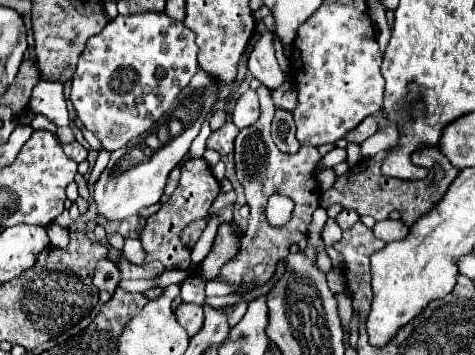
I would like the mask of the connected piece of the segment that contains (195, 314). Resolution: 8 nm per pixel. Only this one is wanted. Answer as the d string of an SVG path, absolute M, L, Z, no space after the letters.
M181 304L177 308L177 320L189 336L195 336L203 324L203 308L197 304Z

